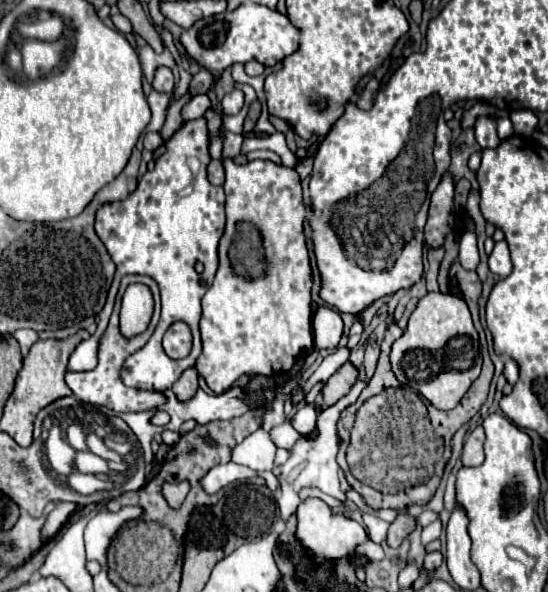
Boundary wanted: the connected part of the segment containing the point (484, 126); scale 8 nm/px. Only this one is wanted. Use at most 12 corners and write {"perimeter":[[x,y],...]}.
{"perimeter":[[478,117],[474,131],[482,149],[496,147],[496,121]]}

